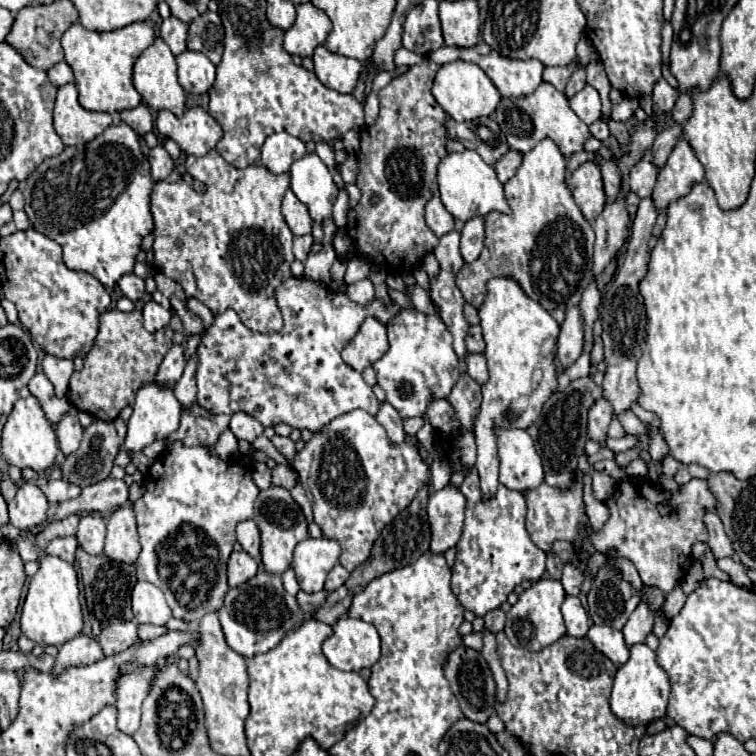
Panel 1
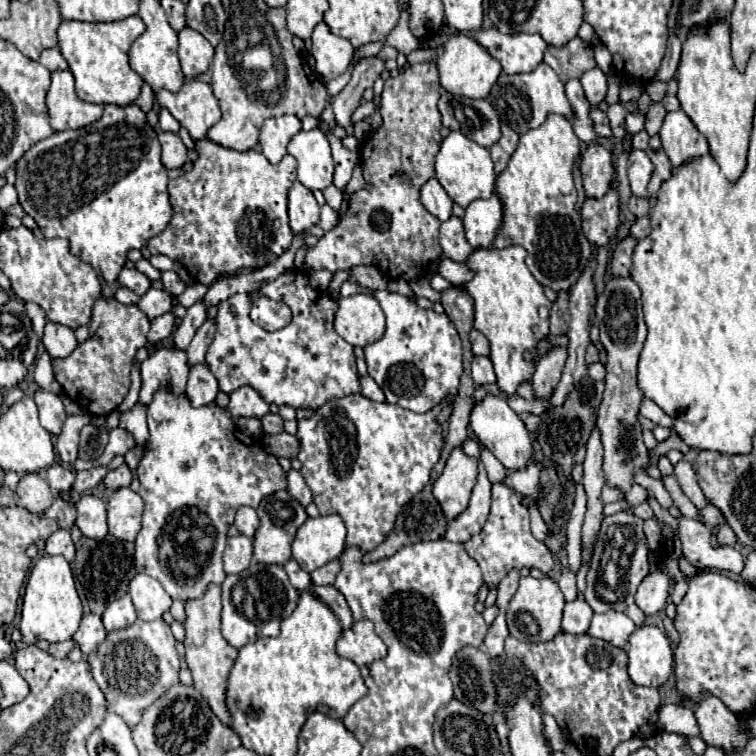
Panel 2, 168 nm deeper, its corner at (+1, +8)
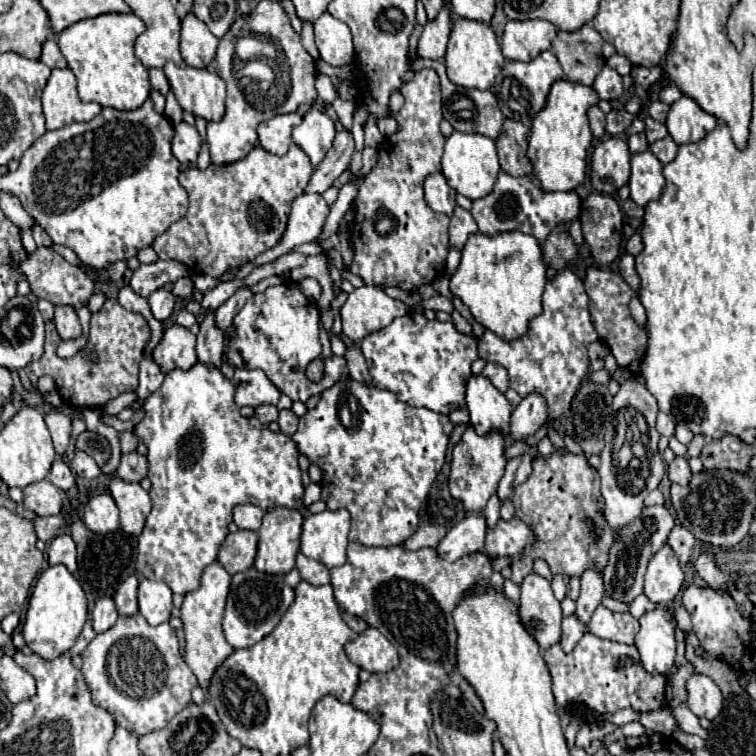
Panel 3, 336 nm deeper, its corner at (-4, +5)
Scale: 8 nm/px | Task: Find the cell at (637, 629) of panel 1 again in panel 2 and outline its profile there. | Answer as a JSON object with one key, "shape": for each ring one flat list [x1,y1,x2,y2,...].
{"shape":[[660,563,650,565,650,575,640,583,636,593,636,605,644,611,646,617,656,615,666,607,670,579,660,571]]}

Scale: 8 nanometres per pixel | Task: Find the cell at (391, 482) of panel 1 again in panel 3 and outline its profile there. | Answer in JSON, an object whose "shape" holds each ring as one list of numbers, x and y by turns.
{"shape":[[343,378,321,394,313,410,299,418,299,428,291,436,301,454,323,470,321,500,329,510,345,508,351,512,349,540,363,546,395,546,411,538,419,526,419,508,425,502,437,472,445,464,449,434,455,424,445,414,415,408,397,398,391,390,381,390,373,384]]}

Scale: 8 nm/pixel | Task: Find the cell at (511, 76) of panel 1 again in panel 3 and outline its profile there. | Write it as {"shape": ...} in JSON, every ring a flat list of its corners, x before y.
{"shape":[[509,20,501,38,501,50,507,60,533,60,541,50,551,48,557,28,545,20]]}

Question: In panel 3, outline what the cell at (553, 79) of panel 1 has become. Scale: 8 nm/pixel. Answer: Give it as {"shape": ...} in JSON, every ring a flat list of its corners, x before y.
{"shape":[[585,24,571,32,559,30,551,44,551,52,557,56,569,80,591,86,605,64,601,46,601,34,597,34,593,26]]}

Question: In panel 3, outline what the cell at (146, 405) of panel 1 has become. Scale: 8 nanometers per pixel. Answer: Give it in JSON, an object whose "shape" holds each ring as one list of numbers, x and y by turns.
{"shape":[[171,324,163,330,159,344,153,350,155,362,161,366,163,372,173,368,187,370,197,362,195,354,195,334,179,324]]}

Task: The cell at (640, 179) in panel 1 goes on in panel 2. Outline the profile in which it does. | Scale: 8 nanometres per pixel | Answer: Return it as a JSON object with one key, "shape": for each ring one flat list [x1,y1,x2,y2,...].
{"shape":[[634,149,628,157,628,179,630,179,630,189,636,197,648,197,646,185,650,181,650,175,654,171,652,161,644,151]]}

